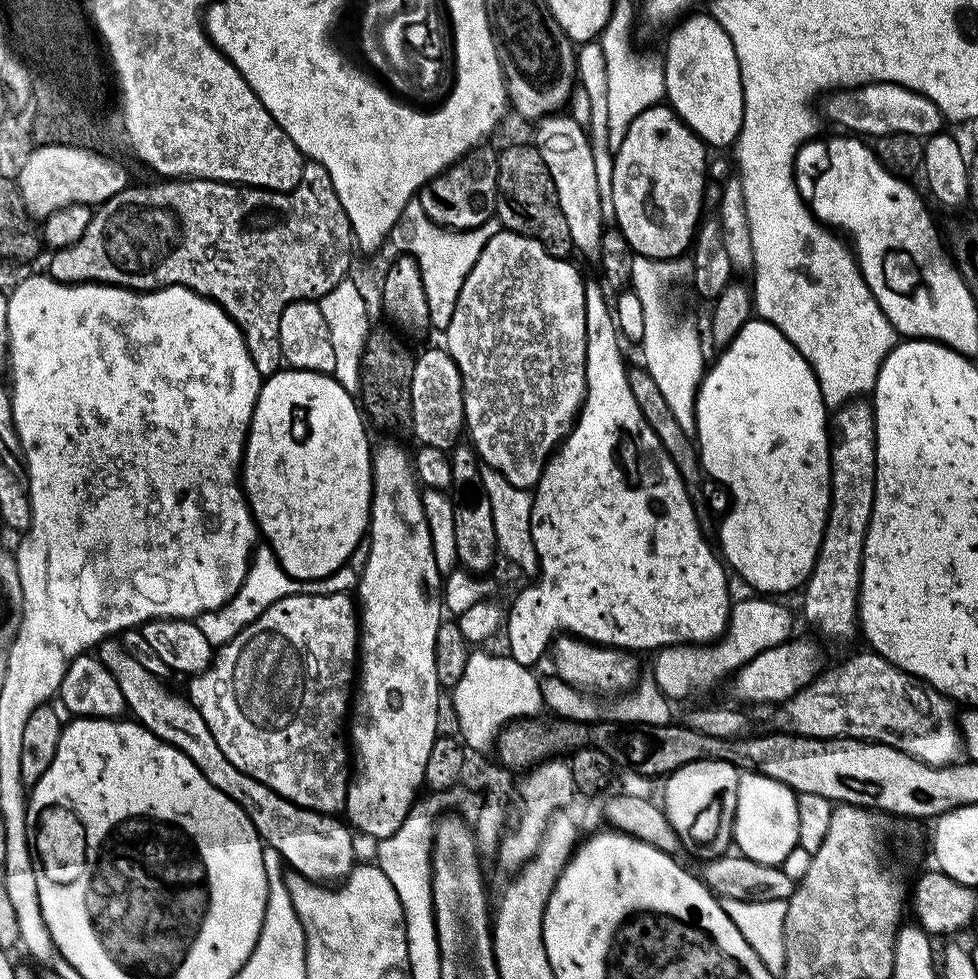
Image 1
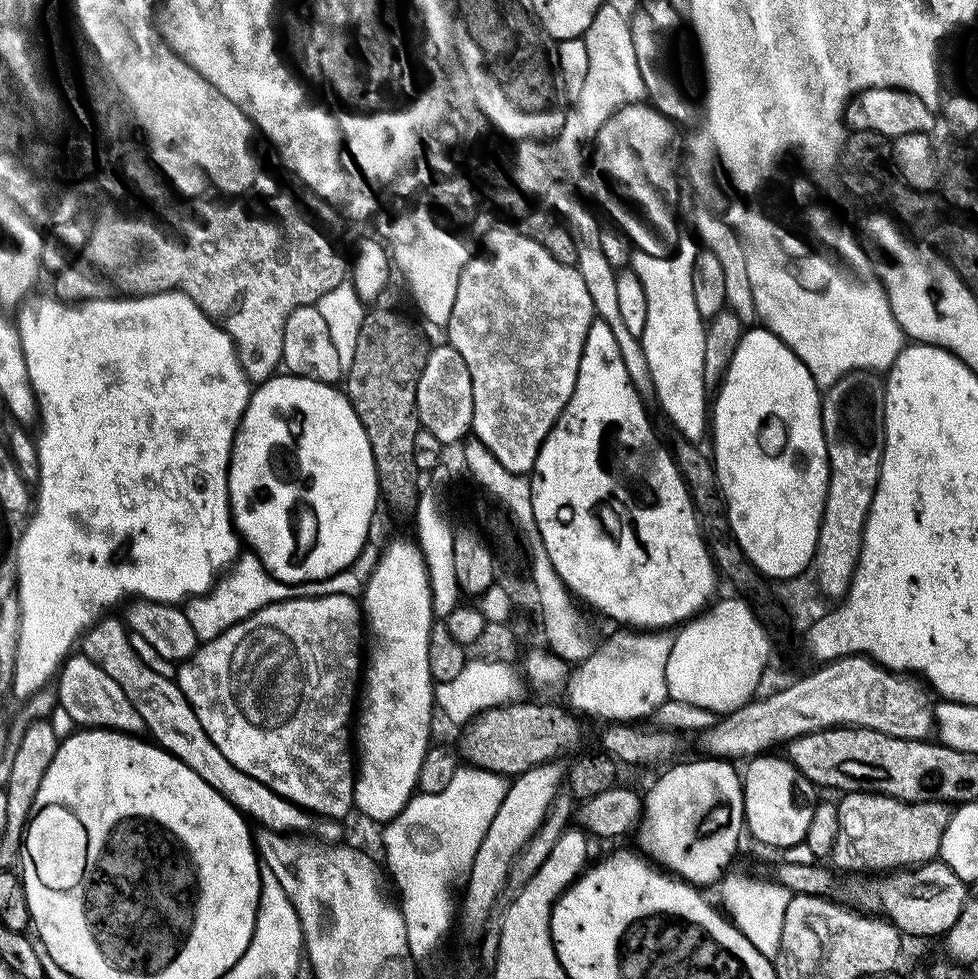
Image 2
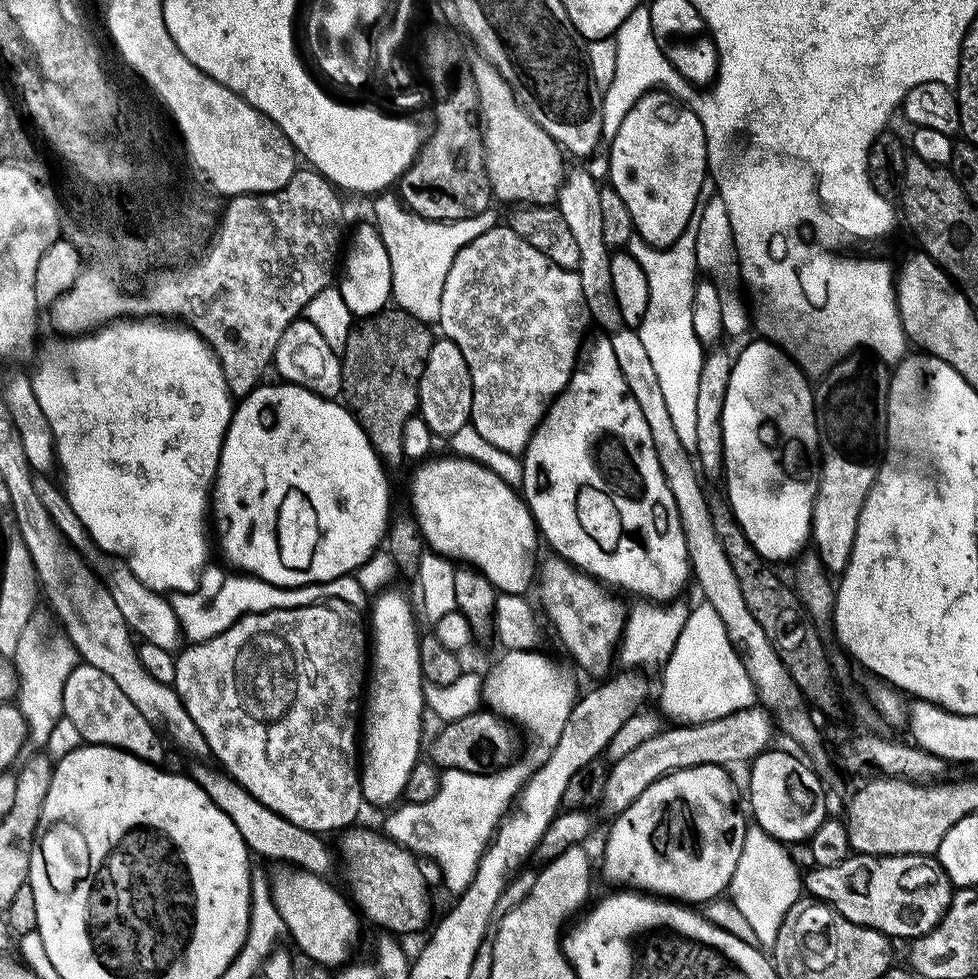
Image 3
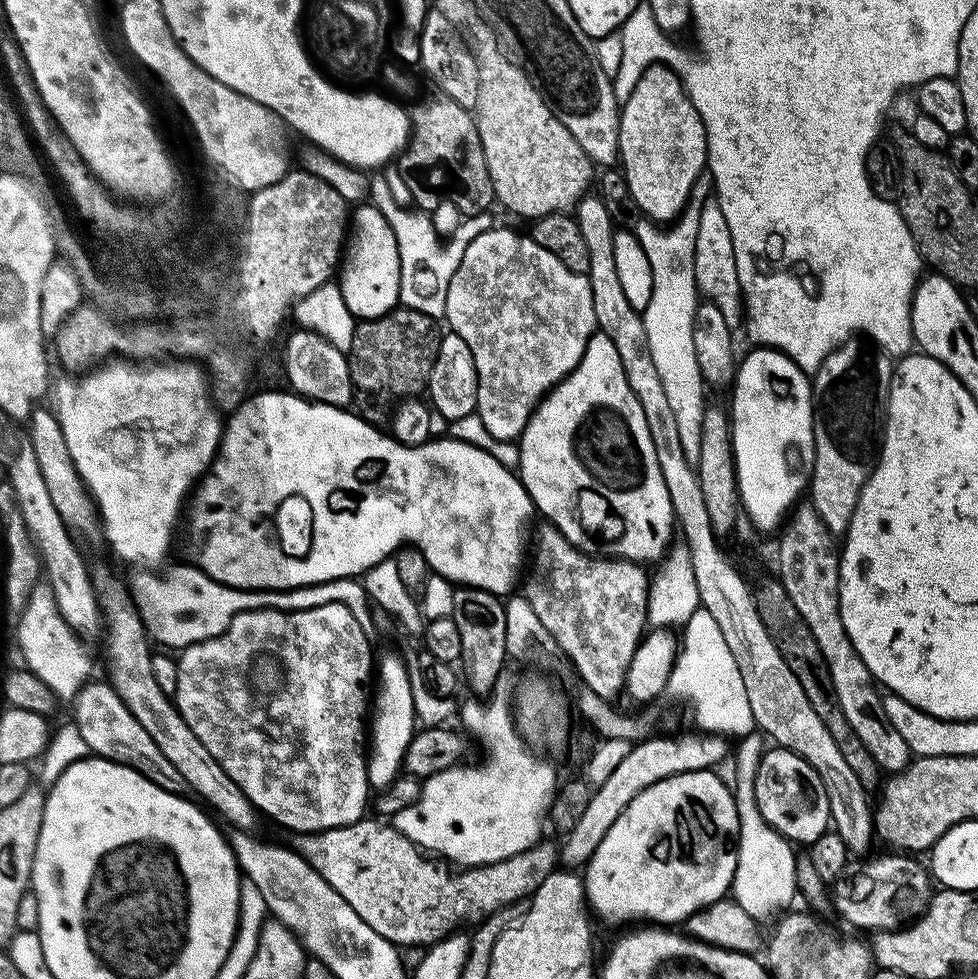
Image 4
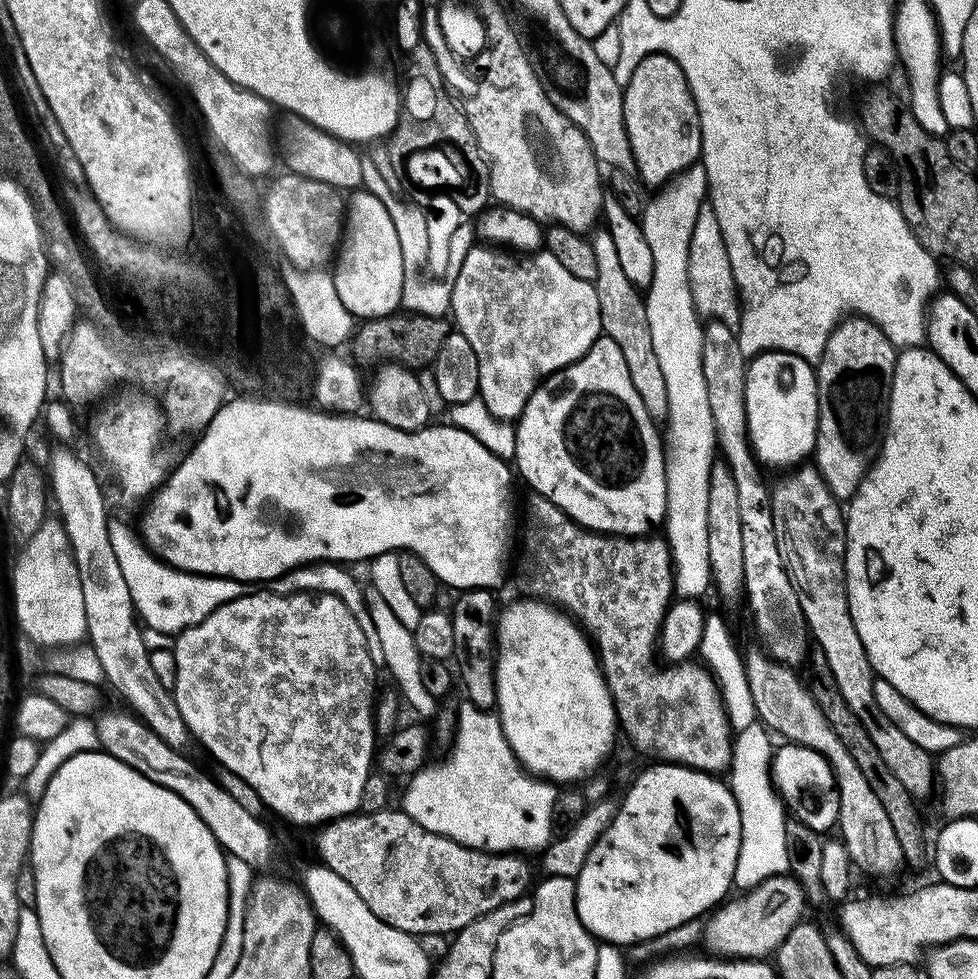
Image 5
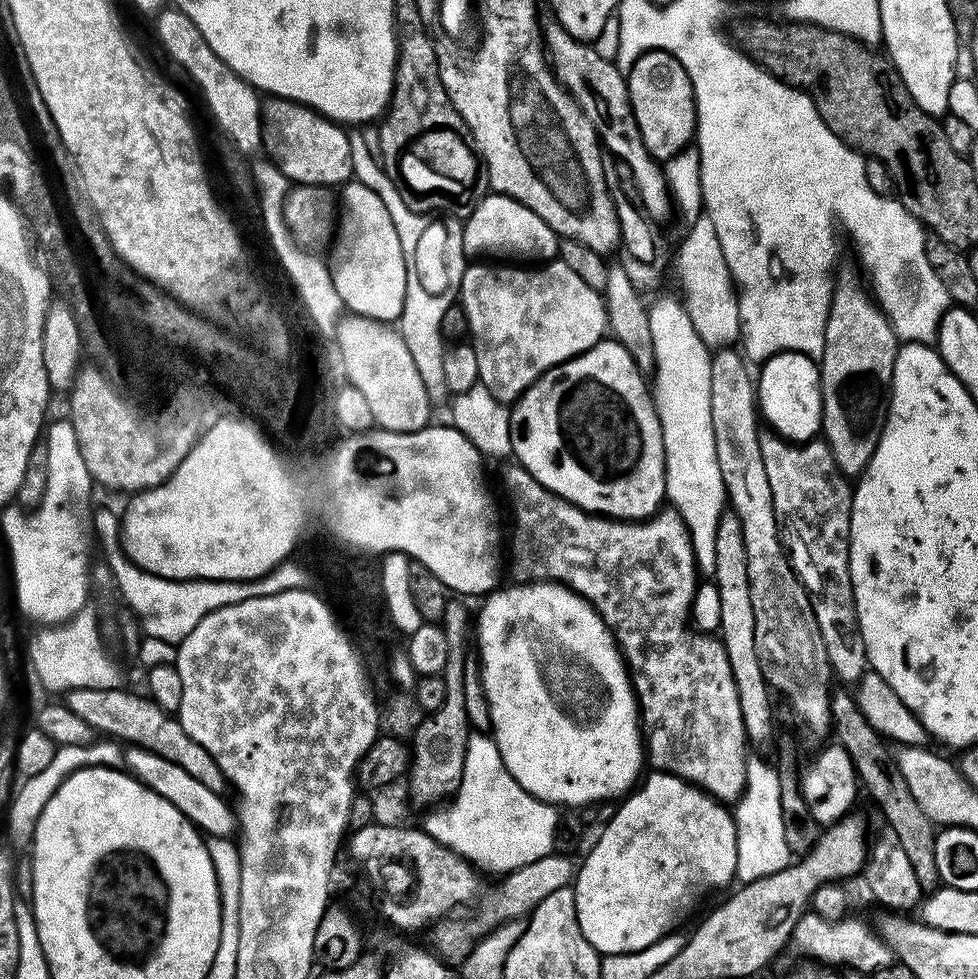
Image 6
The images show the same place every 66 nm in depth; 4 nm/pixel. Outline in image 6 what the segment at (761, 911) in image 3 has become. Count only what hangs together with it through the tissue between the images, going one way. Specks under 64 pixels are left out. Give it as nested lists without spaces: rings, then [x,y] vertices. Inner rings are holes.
[[[756,754],[749,755],[747,762],[747,786],[733,811],[736,826],[738,862],[735,877],[741,883],[756,881],[782,870],[792,862],[792,855],[785,840],[782,818],[779,776],[775,767],[764,762]]]

